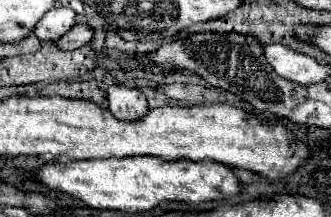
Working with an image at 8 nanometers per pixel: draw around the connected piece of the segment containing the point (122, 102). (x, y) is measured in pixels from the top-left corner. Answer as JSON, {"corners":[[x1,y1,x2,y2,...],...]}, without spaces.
{"corners":[[113,84,107,88,107,104,119,120,137,120,147,112,147,98,139,88]]}

